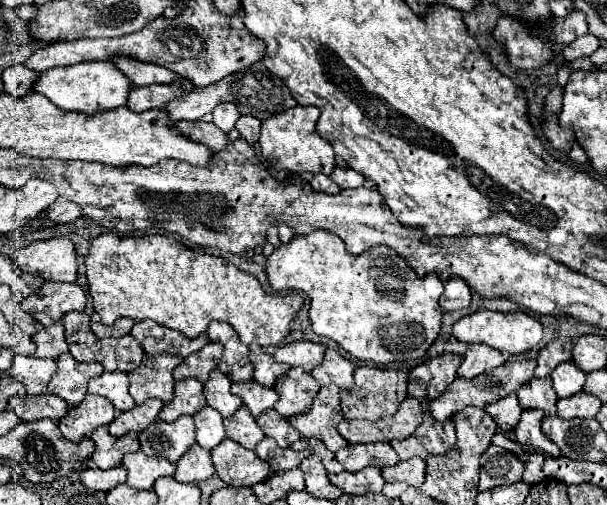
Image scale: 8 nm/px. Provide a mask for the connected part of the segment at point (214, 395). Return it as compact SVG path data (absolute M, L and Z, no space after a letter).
M217 368L209 374L209 380L203 384L207 404L211 408L215 408L223 418L231 416L233 412L237 412L241 408L239 396L233 396L229 388L231 388L231 380Z

